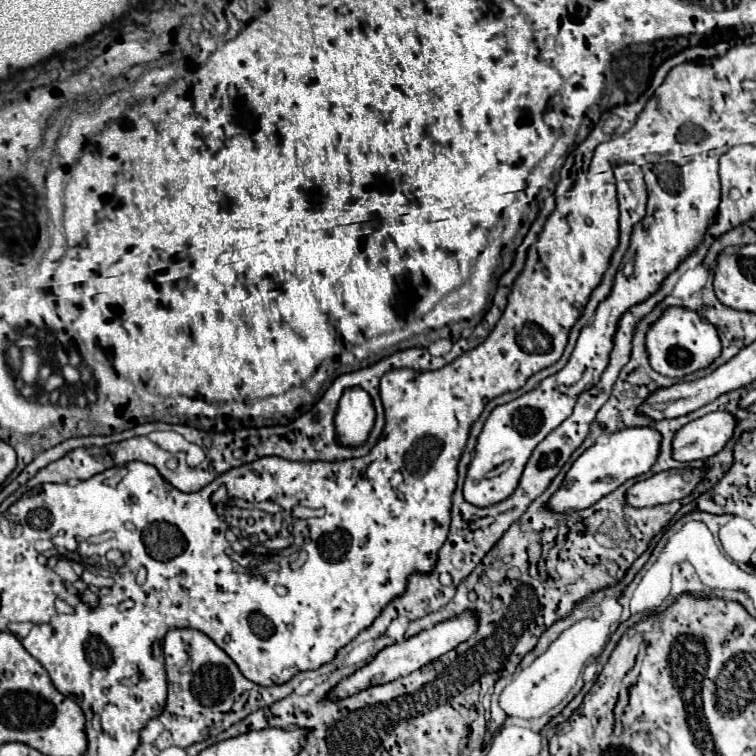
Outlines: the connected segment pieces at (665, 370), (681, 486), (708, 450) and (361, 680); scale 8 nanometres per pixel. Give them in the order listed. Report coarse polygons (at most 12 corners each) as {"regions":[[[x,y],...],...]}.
{"regions":[[[669,306],[645,334],[655,372],[683,378],[721,354],[697,312]],[[667,470],[635,482],[633,508],[685,498],[703,470]],[[705,414],[677,430],[673,458],[705,460],[725,446],[735,418]],[[471,612],[383,648],[331,688],[343,700],[393,682],[457,648],[477,630]]]}

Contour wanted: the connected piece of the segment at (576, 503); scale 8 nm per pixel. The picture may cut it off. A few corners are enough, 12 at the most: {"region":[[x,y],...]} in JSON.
{"region":[[625,428],[597,440],[549,498],[549,512],[593,506],[649,472],[661,436]]}

